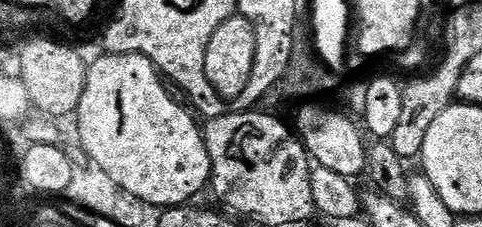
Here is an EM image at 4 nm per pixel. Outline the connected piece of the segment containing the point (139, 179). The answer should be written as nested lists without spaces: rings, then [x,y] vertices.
[[[105,52],[103,56],[104,57],[98,58],[96,62],[91,62],[91,64],[88,65],[86,87],[82,91],[82,99],[76,108],[78,126],[81,131],[82,147],[84,148],[84,153],[87,155],[89,162],[91,162],[93,166],[101,168],[122,191],[130,192],[148,205],[156,205],[159,207],[187,206],[189,202],[191,202],[188,200],[190,200],[191,197],[198,196],[203,189],[207,190],[212,180],[210,155],[206,151],[206,143],[204,142],[204,134],[201,126],[199,124],[196,126],[197,118],[193,116],[187,108],[184,110],[183,107],[168,94],[169,86],[166,84],[165,78],[162,76],[160,70],[156,68],[155,63],[150,59],[146,59],[140,53]]]

